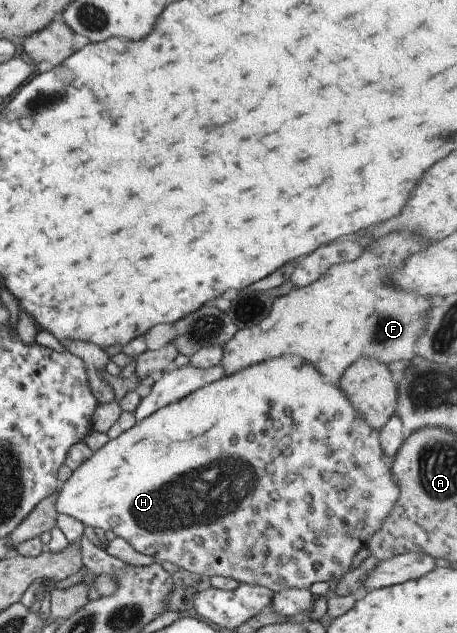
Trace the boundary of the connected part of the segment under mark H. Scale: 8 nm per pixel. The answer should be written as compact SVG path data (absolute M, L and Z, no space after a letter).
M274 355L272 359L240 369L193 390L134 423L116 438L109 439L77 466L64 483L59 483L55 509L57 514L68 514L85 526L113 532L116 537L128 542L136 552L154 557L156 562L172 562L178 568L198 574L198 578L218 575L218 578L229 578L237 583L263 586L274 593L284 589L308 589L314 582L332 582L345 573L352 557L379 530L394 508L399 488L397 478L386 460L388 458L384 457L378 429L371 427L357 413L338 384L329 383L315 366L298 355L290 355L288 358Z

